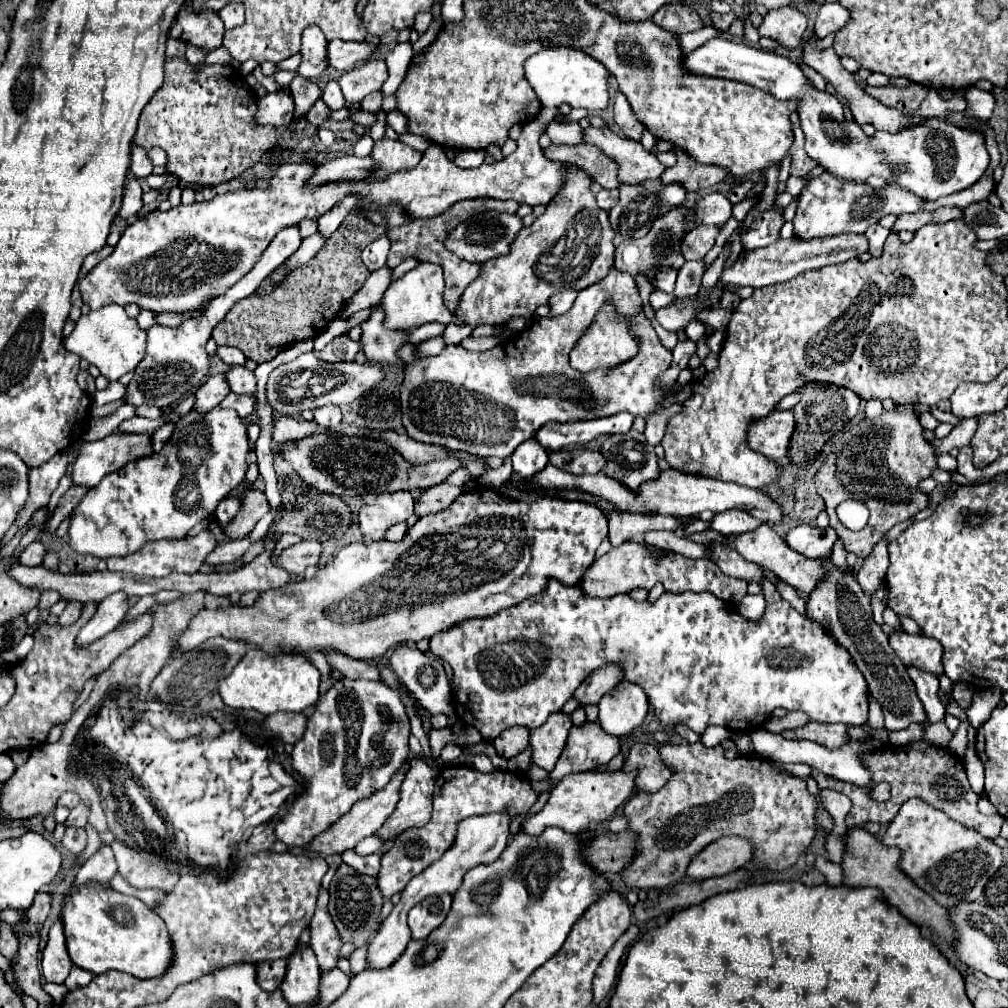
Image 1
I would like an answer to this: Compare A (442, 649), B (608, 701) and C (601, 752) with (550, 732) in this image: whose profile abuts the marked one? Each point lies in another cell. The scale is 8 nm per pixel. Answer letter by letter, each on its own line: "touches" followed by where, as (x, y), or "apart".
A: touches (546, 720)
B: apart
C: touches (562, 749)

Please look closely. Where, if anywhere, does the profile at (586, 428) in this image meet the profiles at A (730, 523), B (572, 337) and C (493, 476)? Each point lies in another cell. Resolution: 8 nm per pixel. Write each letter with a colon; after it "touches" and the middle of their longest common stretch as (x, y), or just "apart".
A: apart
B: touches (572, 421)
C: apart

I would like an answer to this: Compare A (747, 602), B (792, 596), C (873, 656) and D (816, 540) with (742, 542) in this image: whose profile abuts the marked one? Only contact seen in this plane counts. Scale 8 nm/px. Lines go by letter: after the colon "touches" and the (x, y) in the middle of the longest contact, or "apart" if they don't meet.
A: apart
B: touches (788, 584)
C: touches (822, 580)
D: touches (800, 552)

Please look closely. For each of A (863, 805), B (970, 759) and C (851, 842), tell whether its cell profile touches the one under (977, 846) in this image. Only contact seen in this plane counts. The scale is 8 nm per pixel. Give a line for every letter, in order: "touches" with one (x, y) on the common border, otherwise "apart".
A: touches (945, 813)
B: apart
C: touches (911, 878)

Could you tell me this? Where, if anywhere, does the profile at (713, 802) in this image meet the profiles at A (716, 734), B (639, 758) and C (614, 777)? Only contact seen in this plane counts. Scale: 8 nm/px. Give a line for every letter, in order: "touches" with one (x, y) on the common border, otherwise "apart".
A: touches (709, 746)
B: touches (666, 781)
C: touches (629, 798)

